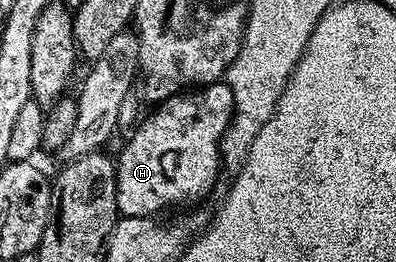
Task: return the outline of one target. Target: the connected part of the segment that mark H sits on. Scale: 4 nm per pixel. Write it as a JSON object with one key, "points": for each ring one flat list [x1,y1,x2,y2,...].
{"points":[[227,83,205,85,191,91,181,91,175,97,161,101,155,106,156,113,146,116,132,129,129,141,125,143,116,163,116,202,120,217,151,217,163,211,175,201,202,199,208,190,208,183,215,181,222,173,220,141,234,112,234,95]]}

